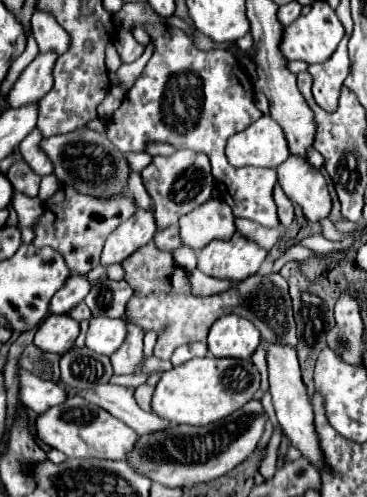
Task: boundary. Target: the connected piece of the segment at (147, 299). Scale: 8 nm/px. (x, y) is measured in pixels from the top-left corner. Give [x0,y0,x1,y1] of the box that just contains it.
[122,241,296,361]

